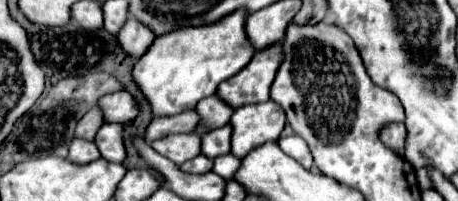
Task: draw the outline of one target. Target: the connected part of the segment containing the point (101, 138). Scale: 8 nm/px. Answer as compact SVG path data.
M105 123L97 135L95 145L105 161L121 163L125 159L125 145L123 145L123 125L119 123Z

